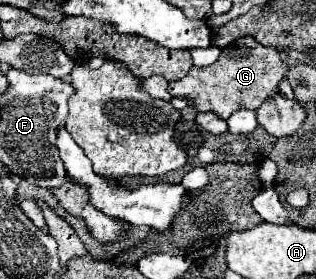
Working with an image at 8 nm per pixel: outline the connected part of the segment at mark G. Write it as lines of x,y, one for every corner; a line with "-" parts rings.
241,37
223,49
217,63
209,67
193,67
183,79
169,83
171,97
187,97
197,111
213,111
221,119
239,109
257,109
267,97
277,93
277,83
287,73
287,63
279,59
279,51
263,47
253,37

